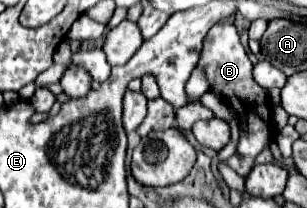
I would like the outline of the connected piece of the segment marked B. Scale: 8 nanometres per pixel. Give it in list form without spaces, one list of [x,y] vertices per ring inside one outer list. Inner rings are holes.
[[[221,21],[219,25],[211,27],[211,31],[207,33],[207,37],[203,41],[203,51],[201,51],[201,57],[199,57],[199,65],[205,67],[207,79],[211,83],[211,91],[223,95],[231,103],[231,107],[235,109],[235,113],[239,117],[241,139],[239,139],[235,155],[231,159],[227,159],[227,163],[241,177],[245,177],[251,171],[253,159],[257,157],[257,153],[261,153],[261,149],[265,145],[269,145],[271,137],[275,135],[275,131],[273,131],[275,125],[271,121],[271,105],[267,103],[267,91],[255,83],[253,73],[251,73],[253,65],[251,65],[241,41],[239,41],[239,33],[237,33],[233,23]]]

